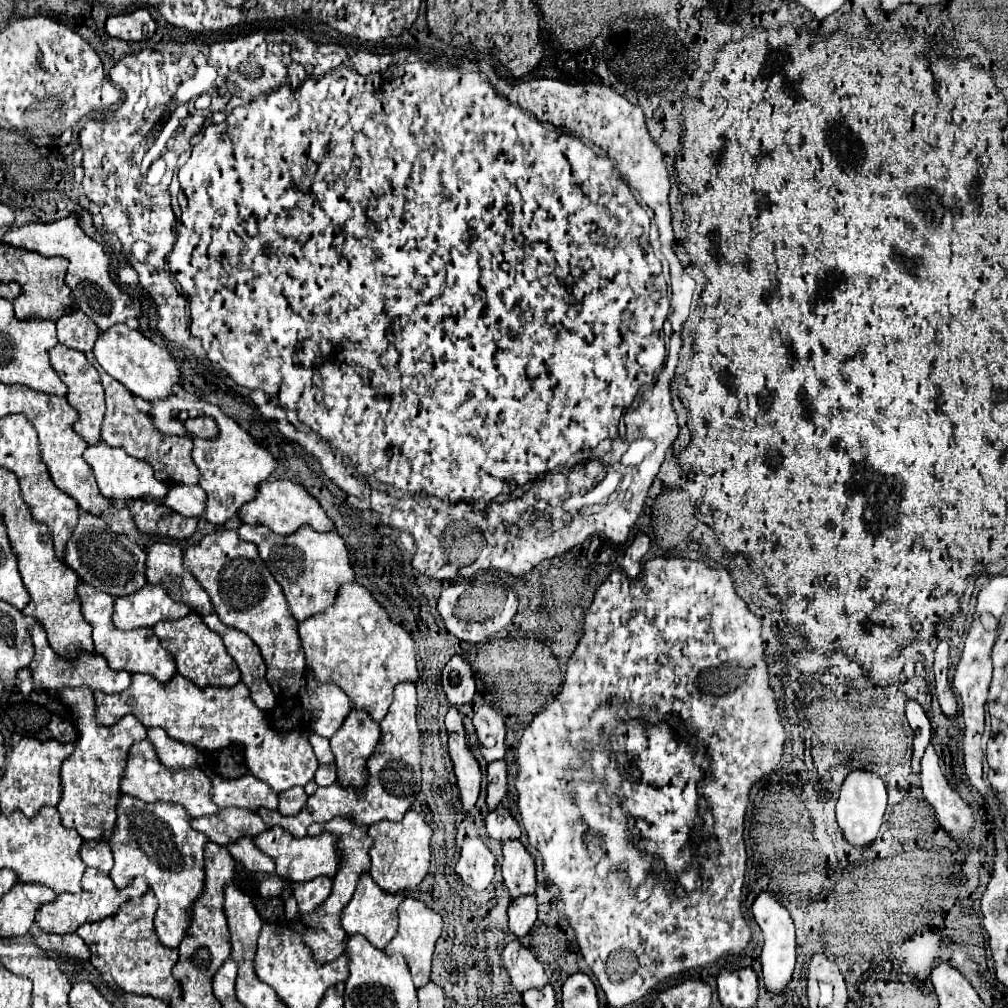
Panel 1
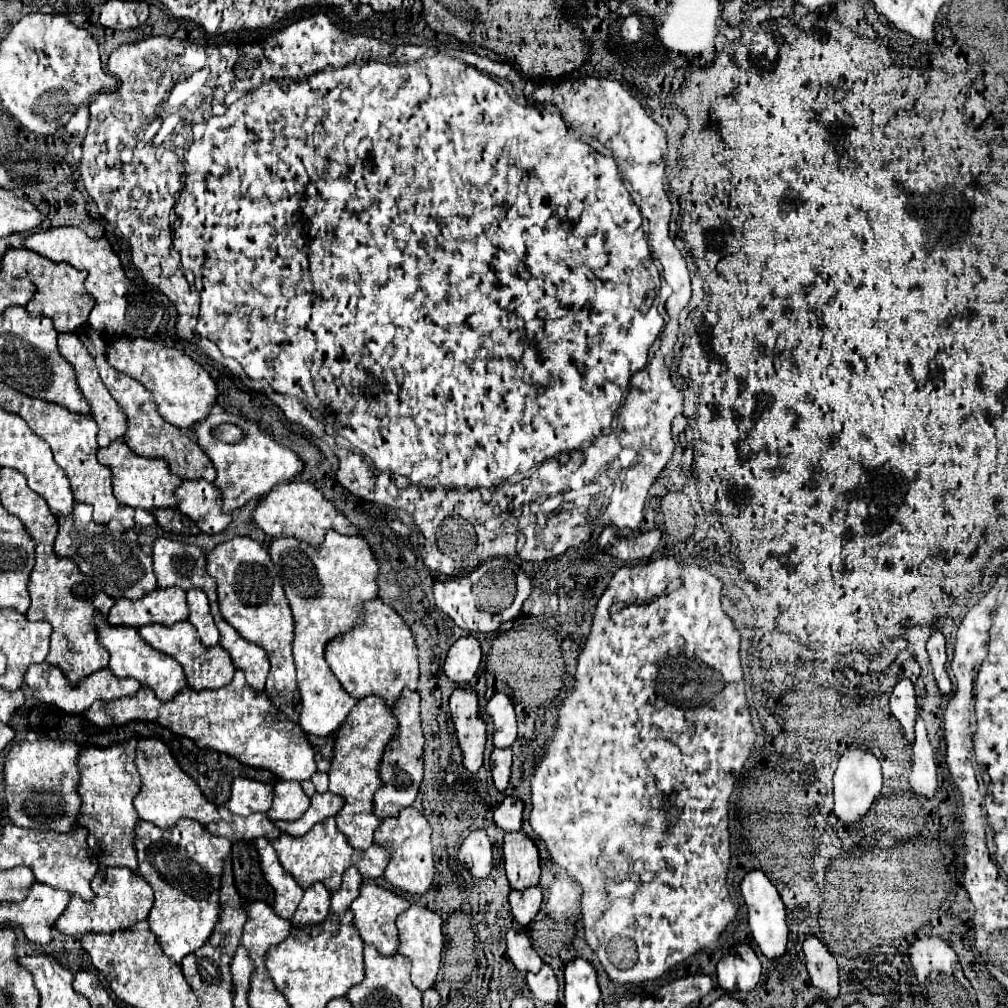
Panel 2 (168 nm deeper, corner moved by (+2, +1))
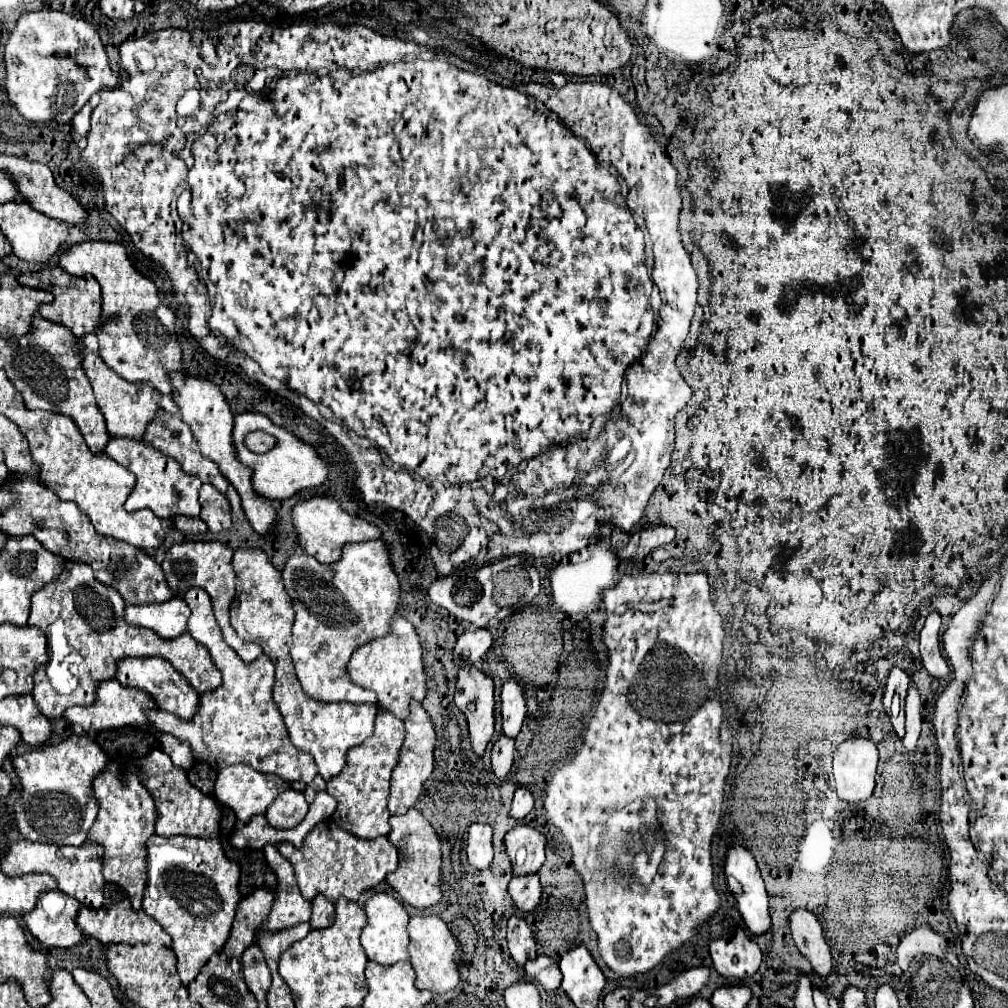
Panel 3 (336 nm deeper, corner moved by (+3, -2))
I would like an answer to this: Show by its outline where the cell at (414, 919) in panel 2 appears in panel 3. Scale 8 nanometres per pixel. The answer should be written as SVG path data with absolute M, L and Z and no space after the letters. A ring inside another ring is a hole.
M416 915L410 917L408 923L410 931L410 965L416 971L416 987L428 989L432 993L446 993L452 991L460 981L460 971L456 963L458 941L454 939L448 925L436 915Z

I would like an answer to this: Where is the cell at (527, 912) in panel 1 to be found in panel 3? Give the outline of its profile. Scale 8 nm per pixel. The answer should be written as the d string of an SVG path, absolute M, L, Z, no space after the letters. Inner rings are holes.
M534 873L532 877L512 877L508 885L508 893L520 911L524 913L532 911L540 903L540 895L542 895L538 875Z

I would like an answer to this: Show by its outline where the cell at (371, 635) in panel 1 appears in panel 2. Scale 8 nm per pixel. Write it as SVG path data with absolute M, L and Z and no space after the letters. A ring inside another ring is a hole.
M379 598L365 602L361 618L363 622L359 622L353 630L329 640L329 646L325 646L325 660L353 698L361 700L365 696L379 696L387 706L393 706L403 688L415 690L419 682L413 634L399 614Z

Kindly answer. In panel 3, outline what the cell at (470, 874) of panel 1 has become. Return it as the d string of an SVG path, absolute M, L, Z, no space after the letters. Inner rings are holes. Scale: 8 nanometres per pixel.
M472 823L468 831L468 861L476 869L488 869L494 849L492 849L492 827L486 823Z

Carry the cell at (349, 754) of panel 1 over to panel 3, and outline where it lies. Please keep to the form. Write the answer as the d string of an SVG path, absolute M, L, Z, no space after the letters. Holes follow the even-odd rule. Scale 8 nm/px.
M378 711L376 715L376 729L364 745L354 747L348 751L348 765L340 775L328 781L328 793L338 801L338 807L332 815L336 825L342 829L350 829L358 837L387 836L391 830L388 825L388 809L386 799L390 793L390 775L398 763L400 745L404 743L404 723L396 719L390 711ZM358 829L372 829L371 833L360 833Z

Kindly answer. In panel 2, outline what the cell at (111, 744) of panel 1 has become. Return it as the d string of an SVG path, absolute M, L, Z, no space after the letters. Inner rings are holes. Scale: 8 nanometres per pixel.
M131 738L111 748L85 746L77 758L79 768L79 796L81 796L81 816L77 818L79 826L89 830L87 844L103 866L127 866L137 872L137 856L133 848L133 828L139 822L139 816L133 808L133 798L139 792L141 780L133 764L135 746L139 738Z

